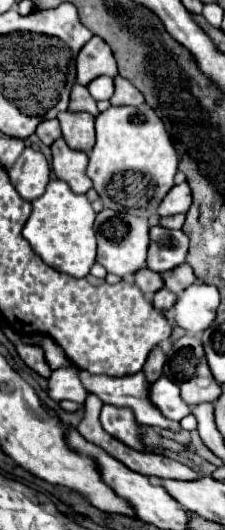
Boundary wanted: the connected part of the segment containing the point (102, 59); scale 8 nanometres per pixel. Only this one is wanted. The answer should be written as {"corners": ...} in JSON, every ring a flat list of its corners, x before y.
{"corners":[[92,36,80,50,76,58,76,68,78,68,78,84,88,86,94,78,98,76,116,76,116,60,112,56,110,46,102,42,102,38]]}

